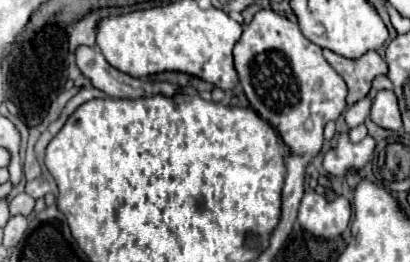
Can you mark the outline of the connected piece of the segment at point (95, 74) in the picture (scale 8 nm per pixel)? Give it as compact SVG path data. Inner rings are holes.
M80 45L76 47L74 55L76 55L76 67L80 69L80 73L86 79L90 79L92 87L104 91L108 97L138 99L138 97L152 97L156 93L164 93L172 97L176 91L180 91L170 83L146 83L142 79L134 79L126 73L120 73L94 47Z

